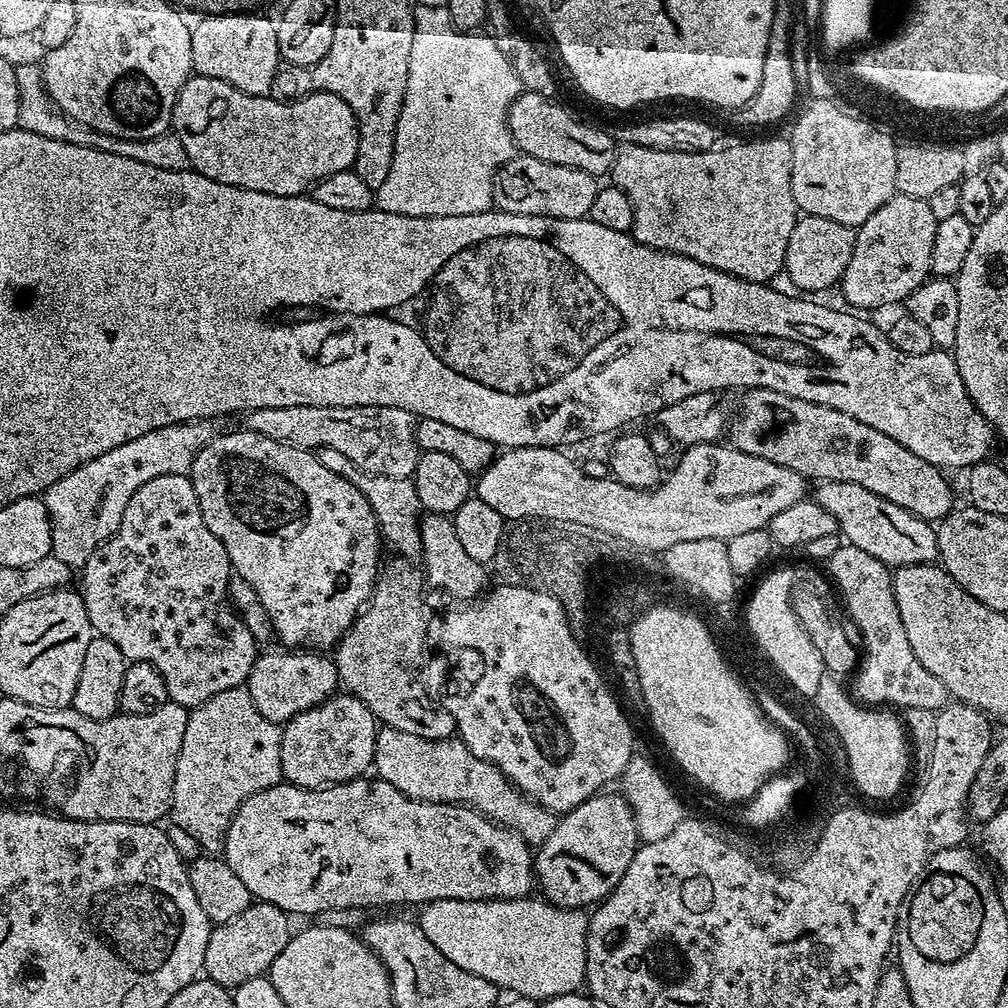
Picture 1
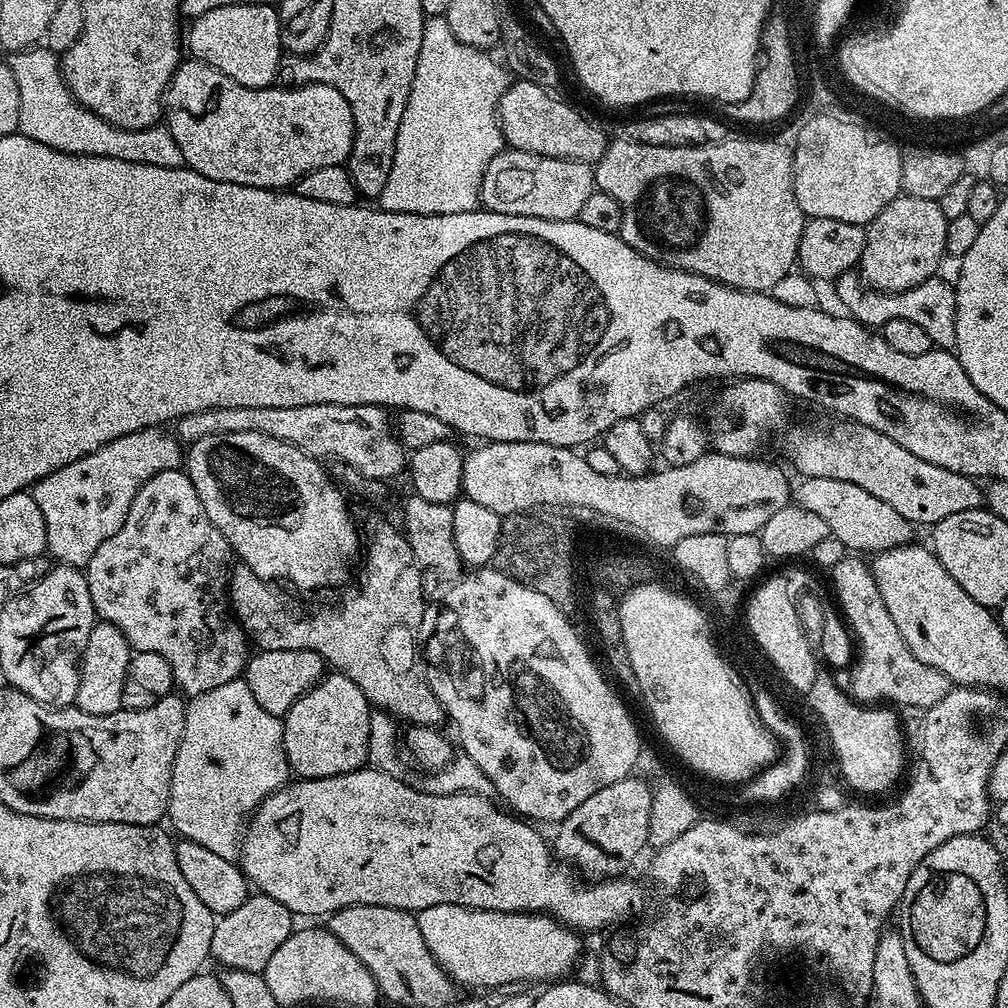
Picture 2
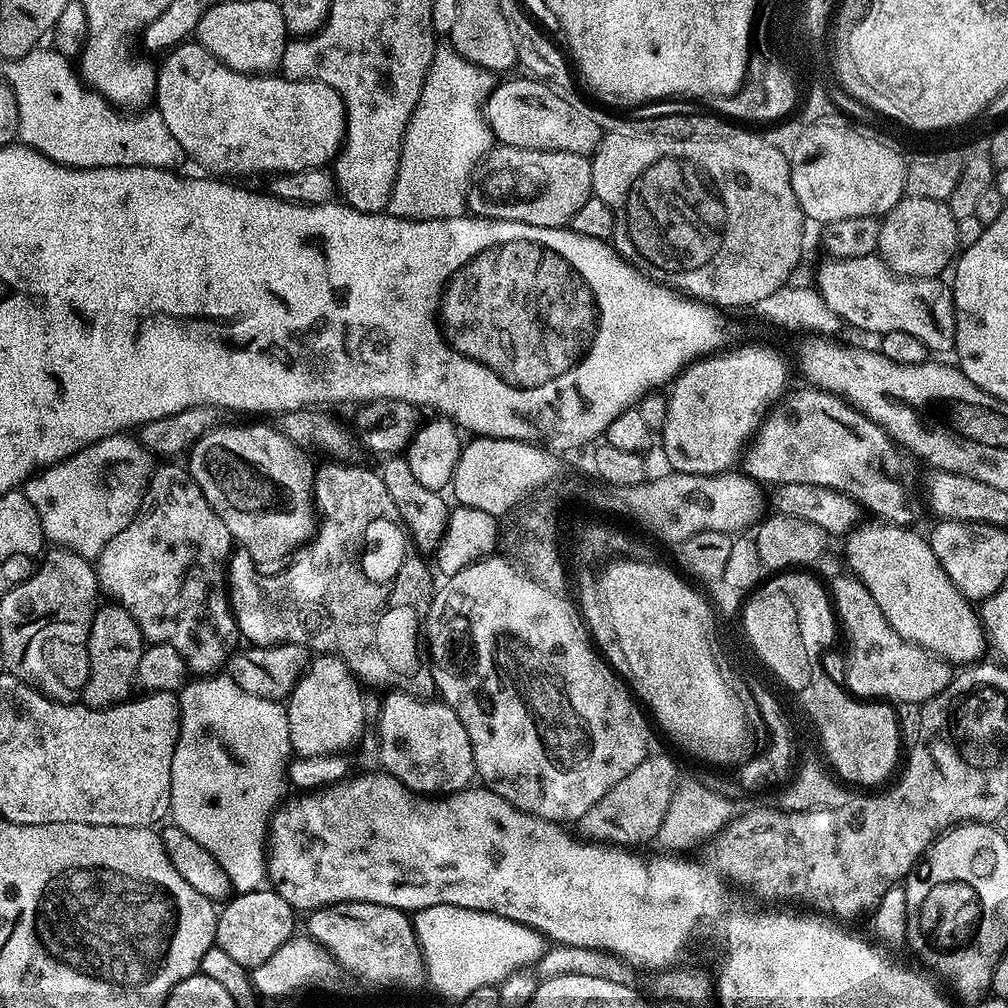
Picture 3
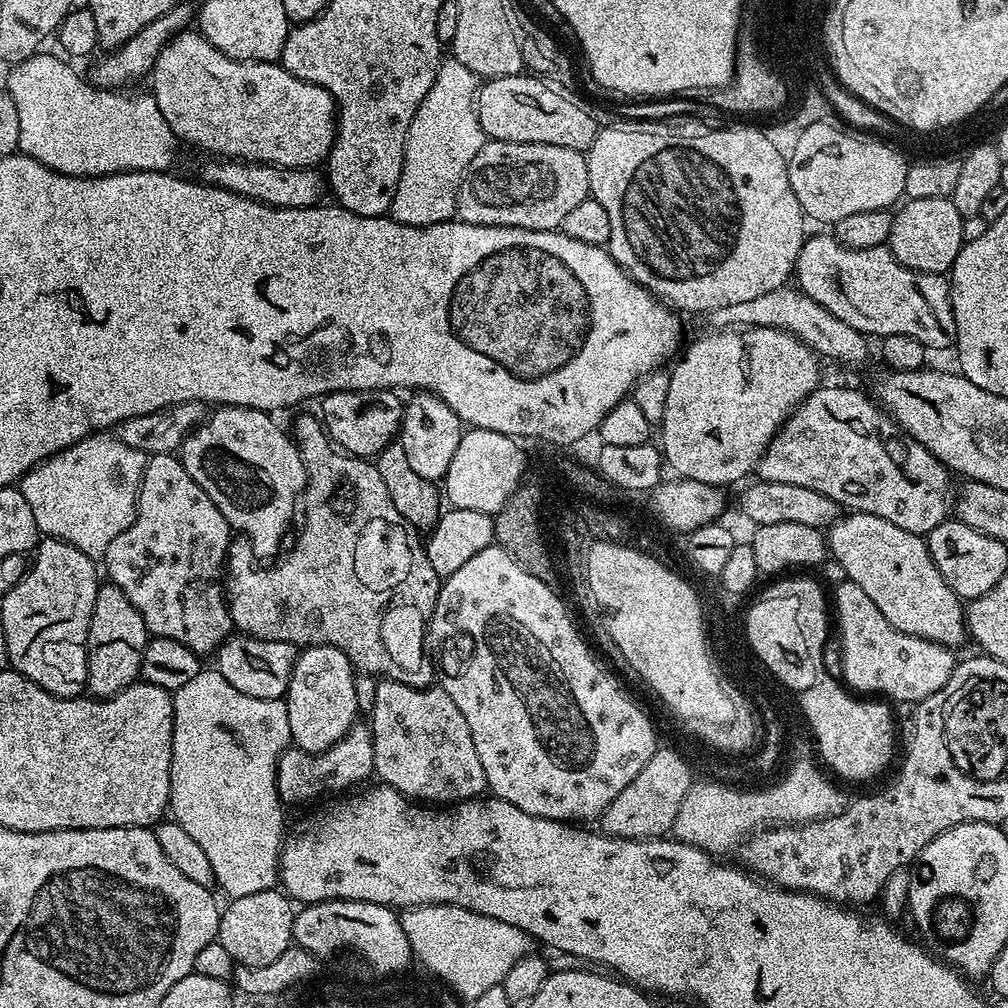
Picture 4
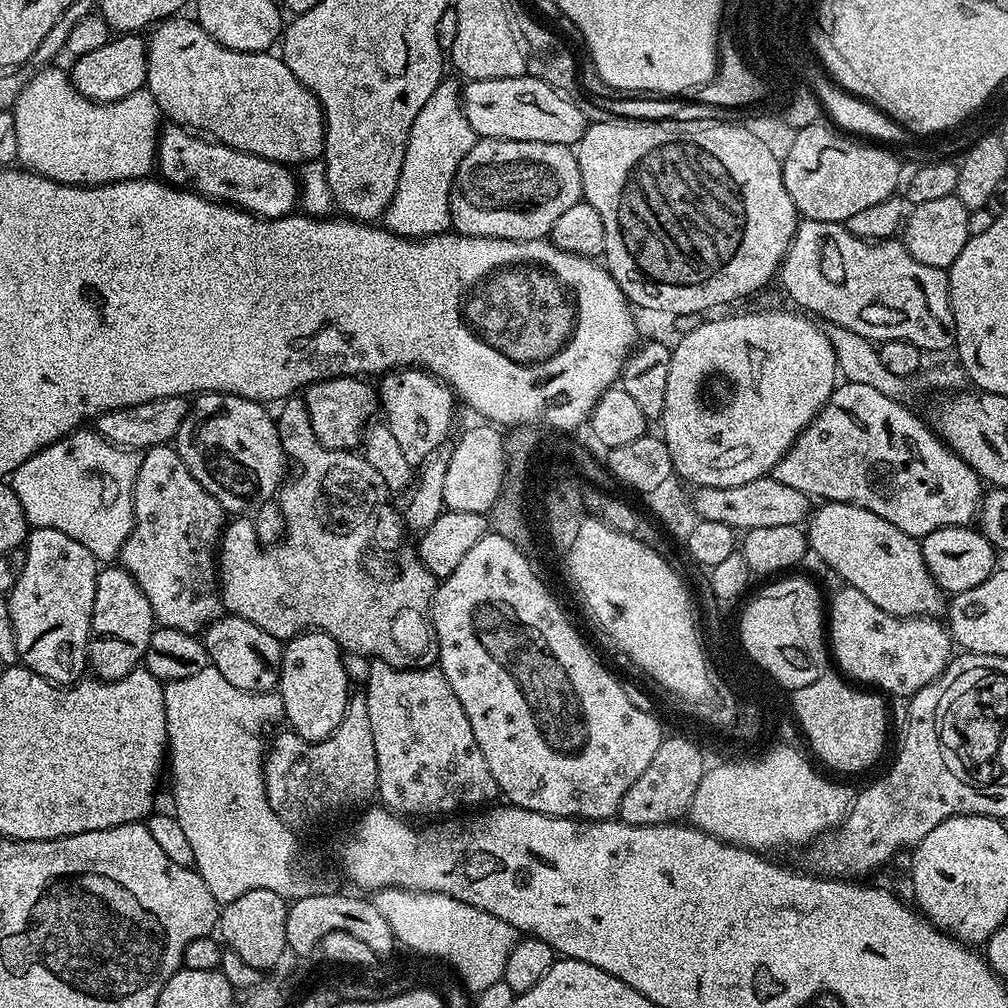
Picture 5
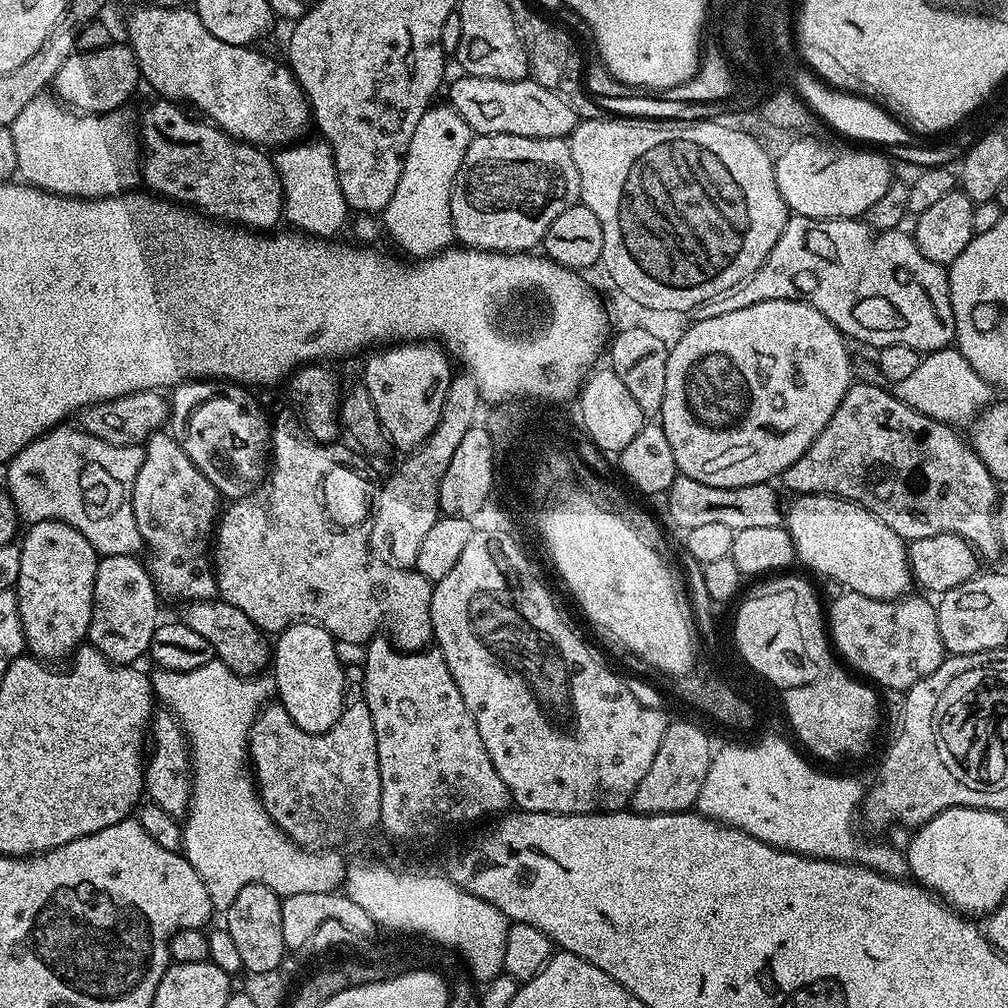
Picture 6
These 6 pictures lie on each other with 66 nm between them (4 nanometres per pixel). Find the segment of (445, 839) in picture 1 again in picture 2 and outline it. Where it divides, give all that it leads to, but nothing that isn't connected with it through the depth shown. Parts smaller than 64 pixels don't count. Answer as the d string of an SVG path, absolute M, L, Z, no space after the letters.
M365 766L353 772L327 776L317 780L300 778L295 781L297 784L289 782L278 791L270 793L247 821L246 835L240 842L238 864L243 869L244 875L255 887L256 884L260 887L257 889L263 895L274 898L274 902L282 902L282 906L289 908L297 917L321 916L324 918L339 908L349 908L355 904L377 904L387 908L402 908L413 914L430 906L457 904L458 906L481 908L491 912L538 912L547 914L552 919L559 920L560 923L567 924L569 928L579 930L581 933L599 933L608 925L609 920L625 917L624 912L628 912L632 908L632 904L640 904L641 885L631 884L628 878L576 884L575 878L577 879L577 877L571 871L565 870L563 867L556 868L557 861L554 859L553 849L550 847L549 841L547 844L543 834L536 829L539 827L533 826L527 819L505 810L499 803L496 803L497 805L491 804L491 799L488 796L480 796L477 792L434 794L423 791L419 787L416 787L417 789L411 788L406 781L399 780L398 777L399 775L384 772L381 768Z

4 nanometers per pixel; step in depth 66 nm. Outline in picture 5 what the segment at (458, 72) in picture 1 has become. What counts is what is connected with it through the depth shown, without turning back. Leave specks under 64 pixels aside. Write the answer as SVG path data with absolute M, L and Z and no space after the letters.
M451 78L440 81L439 86L430 94L426 106L418 110L418 118L414 118L414 126L410 130L410 138L406 146L406 158L402 162L402 174L398 174L398 190L394 190L394 198L382 217L383 227L395 236L423 238L440 236L452 228L452 183L456 177L462 158L476 145L477 134L470 126L464 113L462 88Z

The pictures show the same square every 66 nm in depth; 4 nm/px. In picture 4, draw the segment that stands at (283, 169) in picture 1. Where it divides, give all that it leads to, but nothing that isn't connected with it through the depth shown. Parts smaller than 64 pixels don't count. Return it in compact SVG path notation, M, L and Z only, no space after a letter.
M185 30L177 33L175 37L161 53L157 55L157 60L153 64L150 73L152 87L150 93L157 100L158 109L162 112L162 117L166 118L170 130L176 135L177 141L193 144L196 148L201 148L204 152L213 152L213 157L227 158L229 160L238 160L249 164L273 164L279 168L316 168L323 165L330 153L332 146L336 143L336 126L338 123L338 109L336 100L322 86L311 84L305 80L294 78L279 63L269 62L267 60L232 60L226 54L214 47L199 30Z

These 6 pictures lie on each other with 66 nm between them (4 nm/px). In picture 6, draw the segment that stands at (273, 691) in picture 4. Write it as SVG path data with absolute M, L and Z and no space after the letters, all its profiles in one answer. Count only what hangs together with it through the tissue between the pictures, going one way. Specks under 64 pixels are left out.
M213 598L211 600L193 600L185 603L178 616L179 623L190 626L197 634L202 634L206 642L210 642L215 659L222 661L230 670L239 676L259 676L270 664L270 640L261 632L258 625L250 622L238 606L230 606L224 600Z

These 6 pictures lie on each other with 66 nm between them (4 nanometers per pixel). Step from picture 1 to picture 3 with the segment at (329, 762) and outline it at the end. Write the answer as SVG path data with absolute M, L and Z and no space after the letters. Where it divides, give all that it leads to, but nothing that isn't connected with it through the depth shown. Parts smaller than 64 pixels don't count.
M317 655L304 669L303 676L286 701L293 753L300 758L339 757L346 753L347 748L354 747L366 731L366 701L360 691L362 685L346 662L336 656Z

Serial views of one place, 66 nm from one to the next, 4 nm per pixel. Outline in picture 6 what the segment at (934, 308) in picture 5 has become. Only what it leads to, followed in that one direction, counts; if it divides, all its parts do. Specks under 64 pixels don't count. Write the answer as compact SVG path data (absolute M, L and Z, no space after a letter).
M789 215L774 250L770 250L766 262L762 262L758 271L738 286L699 304L694 309L694 316L696 320L718 318L718 314L746 310L746 306L754 306L758 302L795 300L797 297L807 297L819 312L834 322L834 326L845 337L873 344L876 350L886 346L910 346L915 352L927 354L949 347L956 339L956 323L945 265L930 262L930 258L918 250L915 239L909 233L907 236L904 230L876 232L874 235L874 229L860 218L819 220Z

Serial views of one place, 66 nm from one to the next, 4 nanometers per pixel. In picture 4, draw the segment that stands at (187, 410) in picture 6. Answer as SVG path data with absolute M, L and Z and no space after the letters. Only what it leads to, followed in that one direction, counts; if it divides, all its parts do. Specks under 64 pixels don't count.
M233 404L220 406L205 419L199 428L196 428L195 431L185 438L183 444L178 449L178 458L184 464L186 474L190 474L190 478L194 478L194 482L198 482L198 486L202 486L202 490L206 490L210 502L214 502L214 506L218 506L218 510L222 510L222 518L226 518L229 529L247 540L248 545L252 548L252 553L258 558L272 556L279 550L280 543L284 540L284 531L291 526L292 519L295 516L297 519L298 505L301 503L304 495L304 488L308 485L308 467L305 466L304 460L300 456L300 450L296 446L295 439L289 433L287 436L272 420L275 419L269 413L259 412L257 408L243 408Z

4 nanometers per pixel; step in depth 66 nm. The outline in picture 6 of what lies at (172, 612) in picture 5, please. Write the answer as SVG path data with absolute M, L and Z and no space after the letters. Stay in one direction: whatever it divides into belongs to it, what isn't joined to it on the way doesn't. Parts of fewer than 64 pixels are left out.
M161 430L148 437L142 447L144 461L142 470L138 470L138 478L134 482L132 509L136 525L144 539L145 549L148 551L146 567L152 573L152 583L156 585L157 593L161 597L169 596L172 600L180 600L179 602L211 600L217 595L217 590L214 560L210 555L210 541L218 523L221 497L210 482L210 478L206 478L206 474L202 474L202 470L198 470L198 466L190 462L190 458L186 458L186 450L178 446L175 436Z

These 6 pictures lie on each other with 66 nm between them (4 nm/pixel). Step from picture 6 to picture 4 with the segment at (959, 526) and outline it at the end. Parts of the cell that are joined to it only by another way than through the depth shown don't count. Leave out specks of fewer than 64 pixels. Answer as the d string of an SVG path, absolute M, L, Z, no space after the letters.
M818 386L780 425L779 432L772 437L763 456L756 463L754 472L760 480L770 482L790 482L790 486L806 486L806 490L818 490L826 494L845 509L853 512L874 514L902 526L902 530L917 534L927 534L950 516L950 473L943 462L921 444L912 442L908 448L908 472L896 461L894 453L888 449L884 437L884 427L890 424L889 417L871 399L852 388L824 388Z

